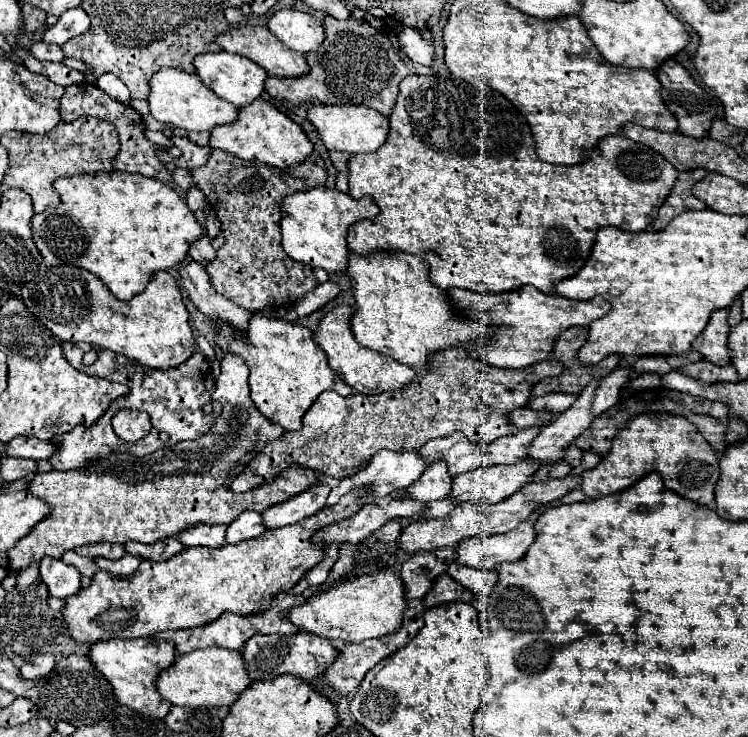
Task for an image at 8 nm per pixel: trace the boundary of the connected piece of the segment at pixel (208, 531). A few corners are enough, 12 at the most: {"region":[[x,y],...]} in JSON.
{"region":[[198,525],[176,539],[188,547],[222,547],[226,525]]}

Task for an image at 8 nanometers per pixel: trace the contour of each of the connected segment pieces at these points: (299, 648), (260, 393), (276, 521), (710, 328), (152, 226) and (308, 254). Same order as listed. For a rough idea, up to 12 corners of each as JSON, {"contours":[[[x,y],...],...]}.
{"contours":[[[312,633],[254,635],[250,679],[318,677],[338,657]],[[254,313],[216,345],[250,369],[254,405],[286,431],[320,393],[354,389],[310,329]],[[330,485],[312,489],[266,509],[262,523],[278,529],[324,509]],[[714,311],[692,349],[714,365],[730,363],[728,311]],[[58,179],[34,215],[46,265],[120,301],[206,233],[158,179]],[[328,187],[282,203],[282,247],[298,263],[346,273],[350,225],[372,197]]]}

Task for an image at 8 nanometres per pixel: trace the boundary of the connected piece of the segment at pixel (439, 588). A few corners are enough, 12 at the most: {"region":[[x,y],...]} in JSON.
{"region":[[448,575],[436,579],[424,597],[426,609],[462,601],[474,605],[476,595]]}

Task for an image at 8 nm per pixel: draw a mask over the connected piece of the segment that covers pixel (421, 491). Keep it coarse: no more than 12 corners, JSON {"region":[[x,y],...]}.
{"region":[[446,463],[428,465],[404,499],[436,501],[450,495]]}

